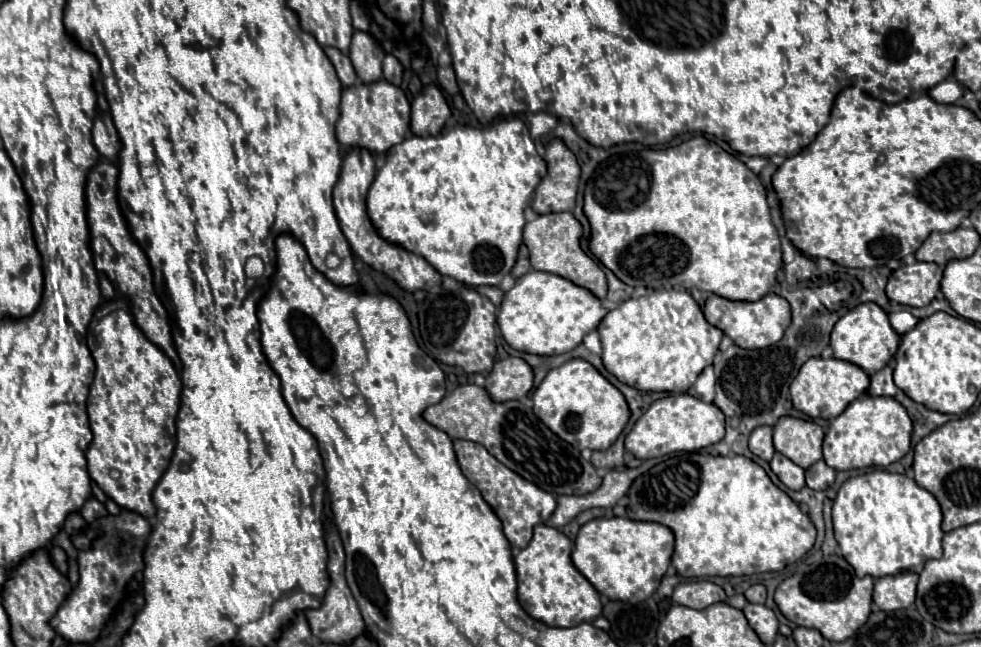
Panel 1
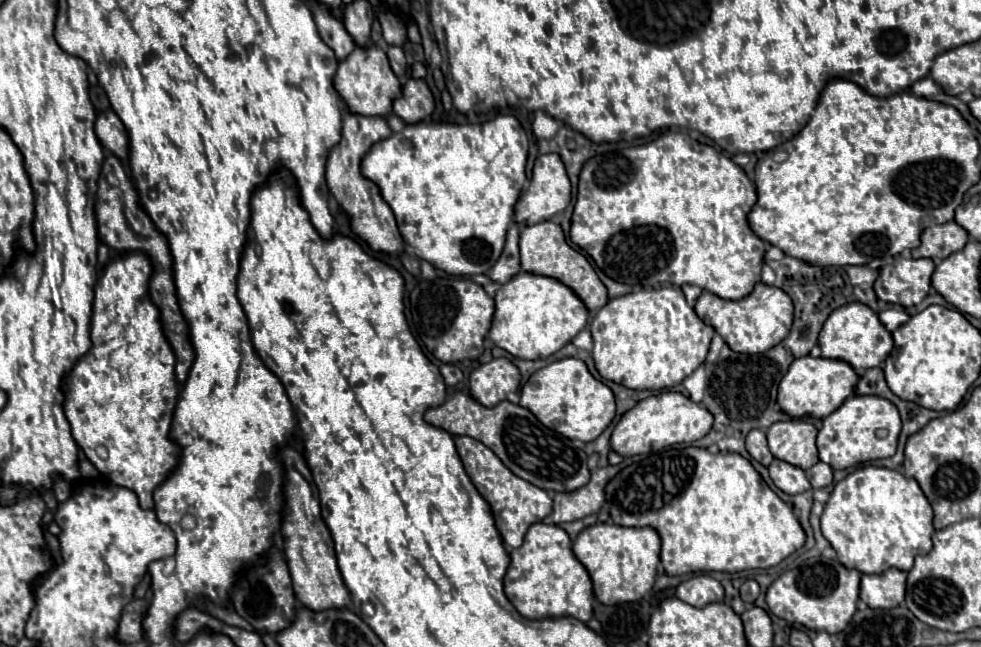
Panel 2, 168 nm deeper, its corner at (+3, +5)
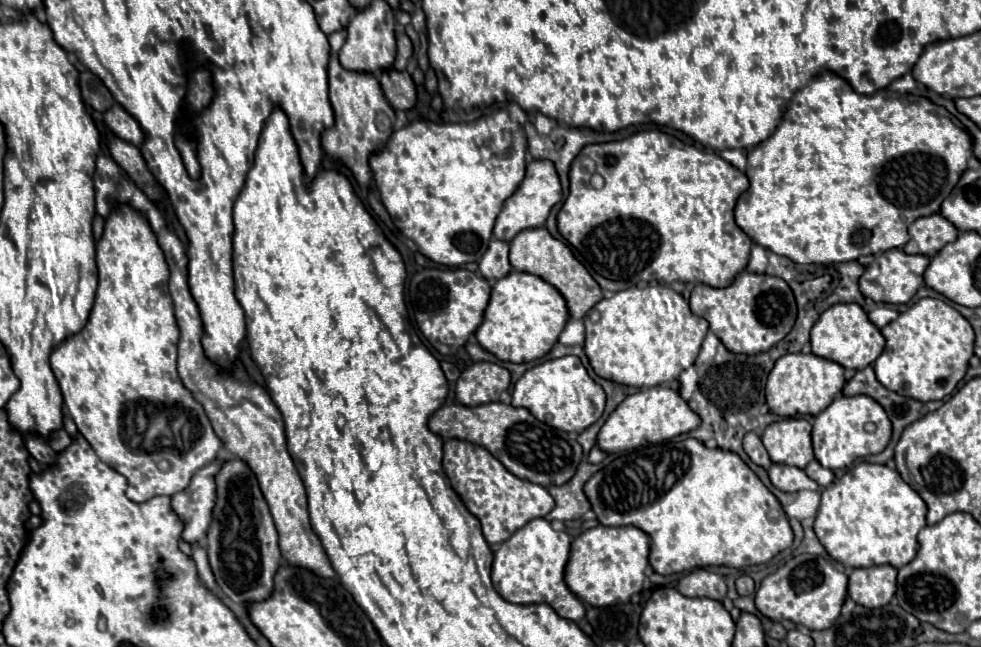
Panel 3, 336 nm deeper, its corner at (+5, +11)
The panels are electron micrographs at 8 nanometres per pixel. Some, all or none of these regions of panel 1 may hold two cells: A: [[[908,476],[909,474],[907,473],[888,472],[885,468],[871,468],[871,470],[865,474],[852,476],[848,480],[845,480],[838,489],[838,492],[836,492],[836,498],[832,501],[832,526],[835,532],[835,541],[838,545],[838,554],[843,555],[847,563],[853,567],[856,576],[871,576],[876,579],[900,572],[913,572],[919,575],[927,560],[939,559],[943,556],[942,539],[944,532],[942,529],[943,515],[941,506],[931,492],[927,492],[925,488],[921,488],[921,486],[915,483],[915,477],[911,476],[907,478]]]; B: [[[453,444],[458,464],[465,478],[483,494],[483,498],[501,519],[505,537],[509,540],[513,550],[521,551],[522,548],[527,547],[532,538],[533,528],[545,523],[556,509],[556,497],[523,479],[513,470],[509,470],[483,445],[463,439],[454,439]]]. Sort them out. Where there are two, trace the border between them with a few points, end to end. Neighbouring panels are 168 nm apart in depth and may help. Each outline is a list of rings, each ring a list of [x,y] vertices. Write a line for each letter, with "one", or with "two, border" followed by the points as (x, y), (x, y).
A: one
B: one

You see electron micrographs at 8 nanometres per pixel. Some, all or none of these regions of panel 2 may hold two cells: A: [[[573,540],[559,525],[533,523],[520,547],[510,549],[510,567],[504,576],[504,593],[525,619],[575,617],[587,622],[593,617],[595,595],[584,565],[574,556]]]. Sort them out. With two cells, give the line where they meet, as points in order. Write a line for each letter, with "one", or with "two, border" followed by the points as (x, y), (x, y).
A: one

